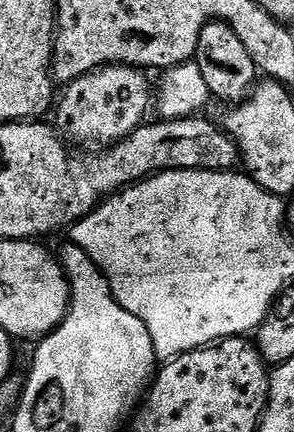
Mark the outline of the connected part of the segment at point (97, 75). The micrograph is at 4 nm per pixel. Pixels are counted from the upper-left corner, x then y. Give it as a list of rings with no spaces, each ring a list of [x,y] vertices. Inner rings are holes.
[[[113,64],[99,66],[86,76],[67,83],[63,87],[64,95],[61,98],[59,95],[54,110],[55,129],[69,143],[77,142],[80,148],[107,148],[113,142],[121,142],[139,126],[143,126],[149,117],[148,106],[150,110],[154,102],[154,90],[148,87],[147,77],[149,75],[143,69]]]

